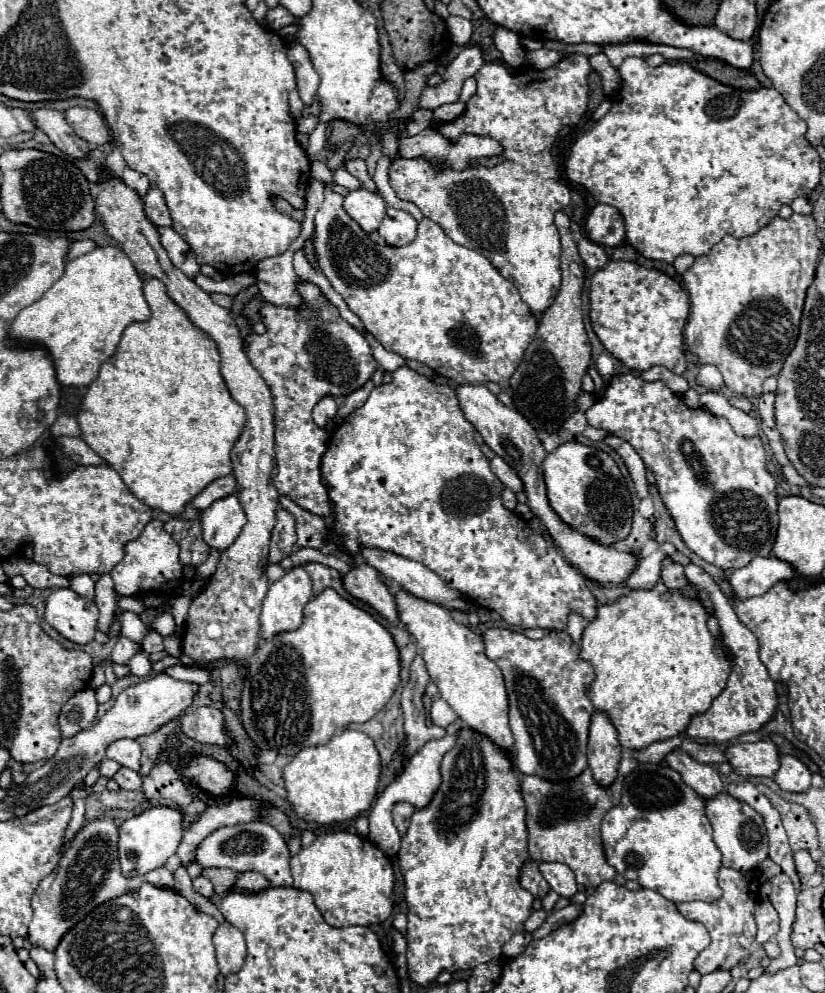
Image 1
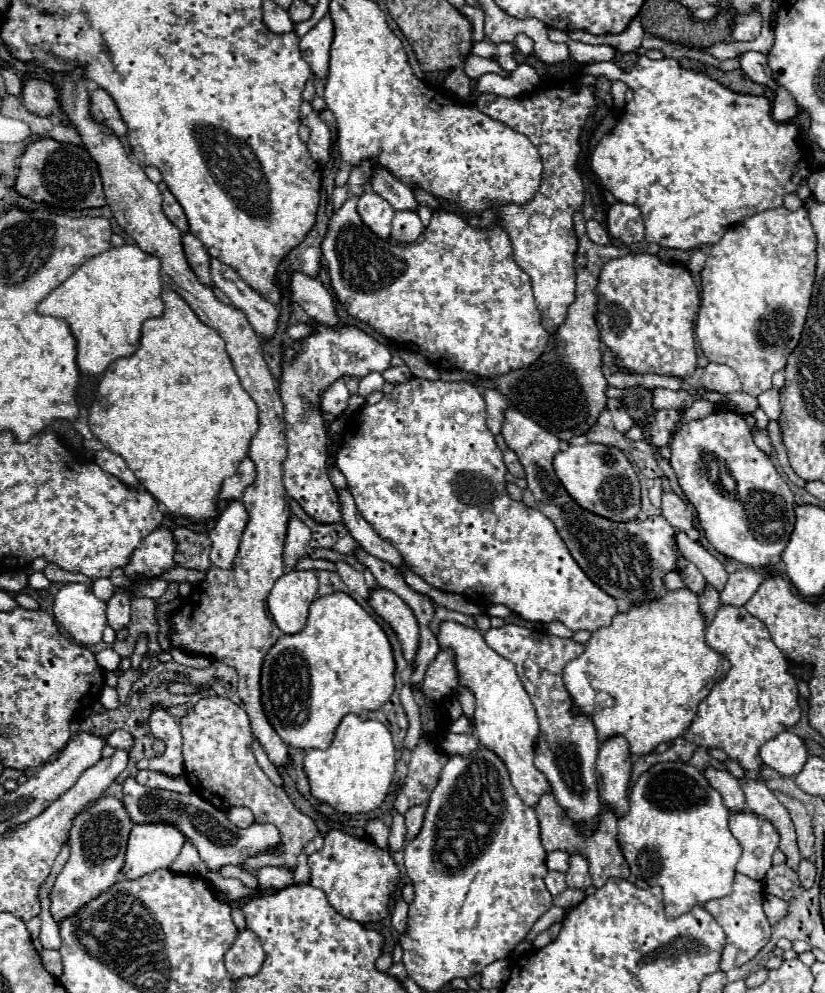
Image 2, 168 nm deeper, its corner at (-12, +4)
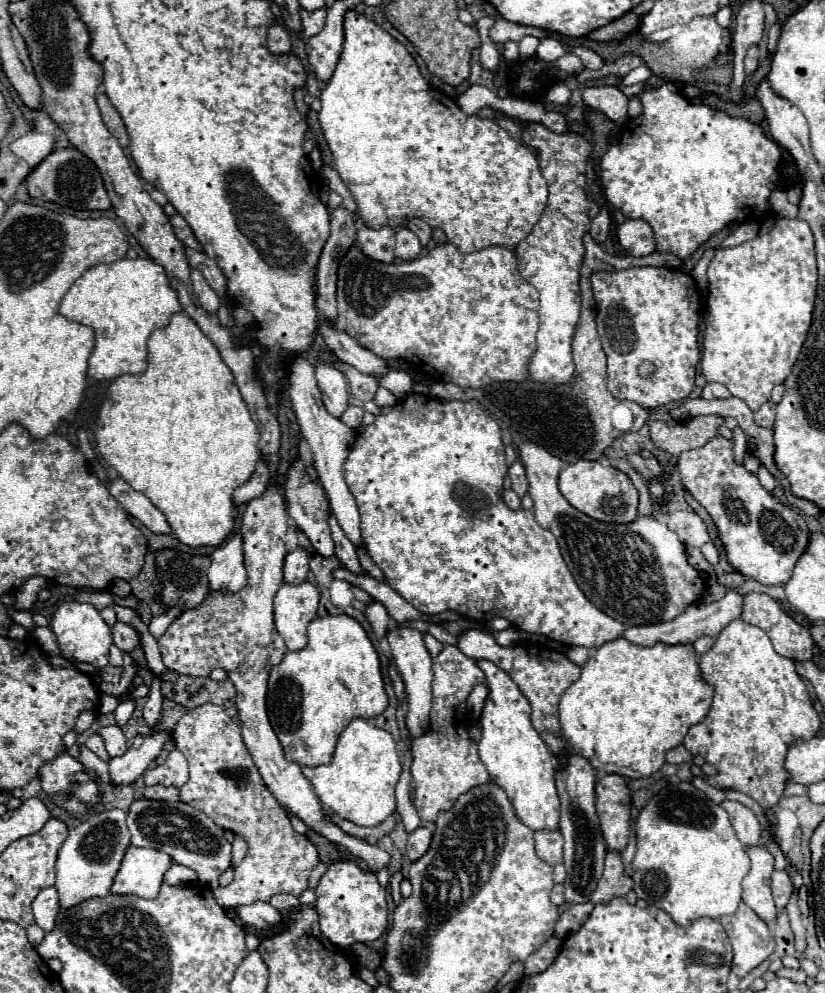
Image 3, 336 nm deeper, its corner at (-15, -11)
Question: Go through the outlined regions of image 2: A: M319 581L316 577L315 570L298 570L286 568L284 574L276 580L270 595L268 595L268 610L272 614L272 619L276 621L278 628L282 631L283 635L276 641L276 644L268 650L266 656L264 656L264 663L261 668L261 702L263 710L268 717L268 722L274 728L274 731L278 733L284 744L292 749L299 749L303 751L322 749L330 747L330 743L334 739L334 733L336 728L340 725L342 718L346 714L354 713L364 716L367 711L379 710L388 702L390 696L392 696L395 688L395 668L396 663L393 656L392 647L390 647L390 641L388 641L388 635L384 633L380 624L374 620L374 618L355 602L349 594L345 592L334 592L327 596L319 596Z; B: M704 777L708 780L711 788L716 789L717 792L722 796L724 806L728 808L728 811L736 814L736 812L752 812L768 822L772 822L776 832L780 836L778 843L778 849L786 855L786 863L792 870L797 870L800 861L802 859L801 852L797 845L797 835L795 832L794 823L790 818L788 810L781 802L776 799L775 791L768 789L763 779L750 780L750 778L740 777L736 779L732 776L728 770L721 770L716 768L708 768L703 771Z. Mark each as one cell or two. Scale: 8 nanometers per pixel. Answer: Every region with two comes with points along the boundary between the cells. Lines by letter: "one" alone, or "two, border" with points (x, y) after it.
A: two, border (319, 596), (309, 605), (304, 626), (296, 633), (283, 635)
B: two, border (739, 779), (738, 782), (745, 798), (746, 810)

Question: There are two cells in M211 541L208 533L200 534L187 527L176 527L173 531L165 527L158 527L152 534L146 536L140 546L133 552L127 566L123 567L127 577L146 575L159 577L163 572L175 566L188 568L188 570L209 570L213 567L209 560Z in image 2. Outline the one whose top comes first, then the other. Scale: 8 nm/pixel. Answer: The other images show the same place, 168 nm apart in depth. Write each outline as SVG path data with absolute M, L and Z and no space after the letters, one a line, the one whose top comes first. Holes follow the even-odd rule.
M158 527L152 534L146 536L140 546L133 552L127 566L123 567L127 577L146 575L159 577L163 572L176 566L175 542L172 531Z
M176 527L173 531L175 542L174 560L176 566L188 570L209 570L211 541L208 533L200 534L187 527Z

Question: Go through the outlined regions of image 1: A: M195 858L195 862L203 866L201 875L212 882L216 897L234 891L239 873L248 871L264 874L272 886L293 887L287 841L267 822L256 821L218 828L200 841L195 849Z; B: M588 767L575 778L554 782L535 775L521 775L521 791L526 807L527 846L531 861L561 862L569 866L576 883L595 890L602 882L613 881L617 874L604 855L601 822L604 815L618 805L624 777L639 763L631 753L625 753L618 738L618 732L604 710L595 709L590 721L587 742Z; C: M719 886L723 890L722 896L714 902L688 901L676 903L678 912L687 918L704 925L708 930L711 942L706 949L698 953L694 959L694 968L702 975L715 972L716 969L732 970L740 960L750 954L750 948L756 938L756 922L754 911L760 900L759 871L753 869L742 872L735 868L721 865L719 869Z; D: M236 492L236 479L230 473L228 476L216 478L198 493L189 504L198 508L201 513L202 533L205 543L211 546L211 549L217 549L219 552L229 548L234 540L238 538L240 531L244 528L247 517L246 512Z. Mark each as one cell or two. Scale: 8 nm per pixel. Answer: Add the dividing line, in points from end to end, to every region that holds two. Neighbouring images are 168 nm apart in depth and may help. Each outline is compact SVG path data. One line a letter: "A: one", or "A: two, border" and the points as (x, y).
A: two, border (203, 867), (230, 867), (238, 873)
B: two, border (624, 752), (620, 758), (616, 776), (607, 785), (602, 785), (591, 774), (588, 766)
C: one
D: two, border (234, 493), (216, 499), (202, 512)

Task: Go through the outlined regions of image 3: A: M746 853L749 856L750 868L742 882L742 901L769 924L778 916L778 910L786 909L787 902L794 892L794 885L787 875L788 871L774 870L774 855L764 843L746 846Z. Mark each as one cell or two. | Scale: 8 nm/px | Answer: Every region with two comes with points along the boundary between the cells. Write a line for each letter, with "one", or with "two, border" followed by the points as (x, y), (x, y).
A: two, border (774, 870), (770, 876), (770, 888), (774, 905), (778, 909)

